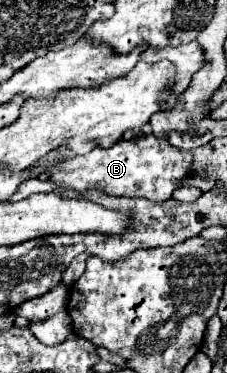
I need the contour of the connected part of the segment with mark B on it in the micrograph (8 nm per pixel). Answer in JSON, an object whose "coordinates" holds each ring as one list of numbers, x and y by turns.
{"coordinates":[[140,135,130,141,120,139,108,149,96,147,88,155,78,155,78,157,70,157,68,151,54,151,52,155,48,155,48,159,44,159,44,163,48,163,48,173,52,177,50,181,56,183,58,187,72,187,76,191,100,189,116,197,144,197,148,201,164,201,170,199,172,193,180,187,180,183,190,175,192,157,194,155,190,151,180,151,172,147,166,139,156,139,154,135]]}

